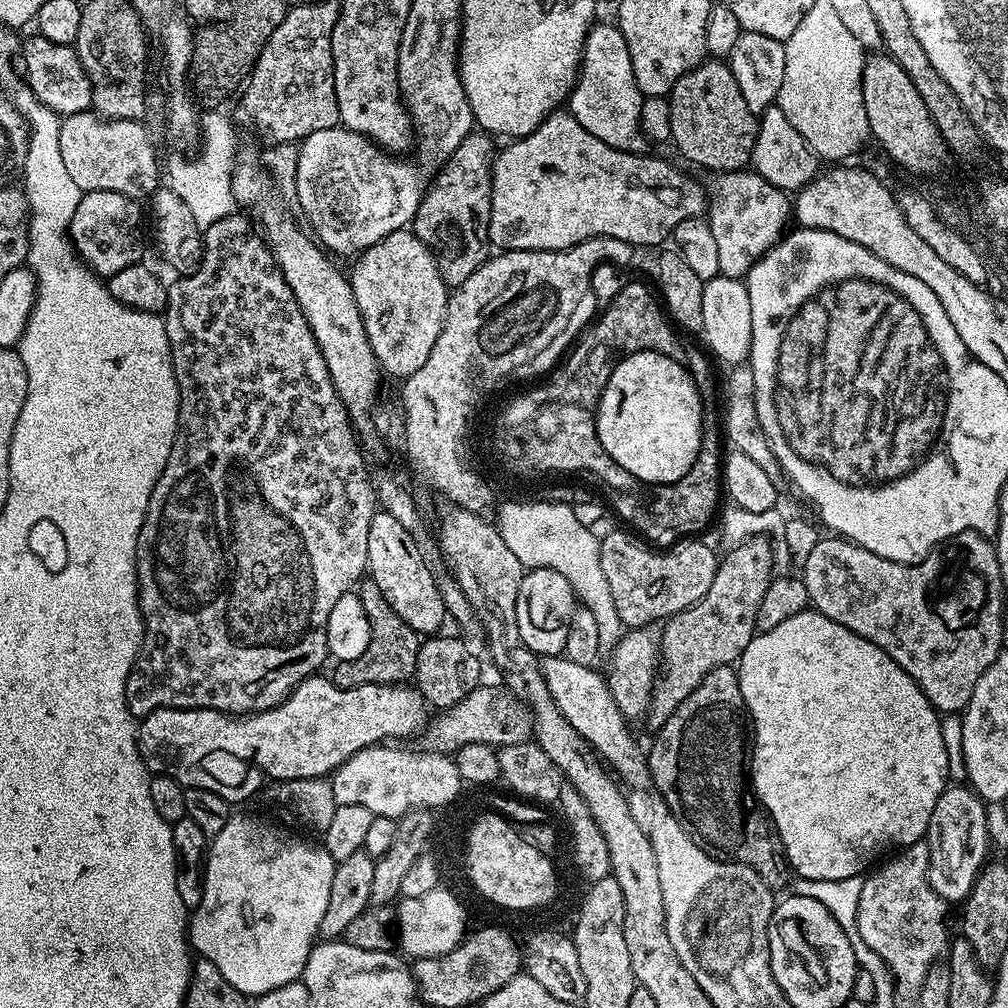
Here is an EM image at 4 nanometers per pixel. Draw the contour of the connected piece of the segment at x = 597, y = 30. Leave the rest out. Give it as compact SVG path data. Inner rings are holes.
M593 23L584 40L584 50L580 62L580 73L576 84L566 101L567 111L585 130L590 130L594 138L602 138L606 146L623 152L644 154L649 151L650 141L640 128L640 115L645 96L640 93L632 77L630 50L626 38L622 38L615 23Z

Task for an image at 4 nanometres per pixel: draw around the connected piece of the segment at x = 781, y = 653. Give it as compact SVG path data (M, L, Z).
M805 610L794 614L794 618L786 618L786 622L774 626L774 630L757 631L750 646L746 646L740 656L738 675L744 706L750 717L750 728L754 733L754 743L750 748L750 784L756 799L772 817L780 841L784 844L788 867L799 879L841 880L860 876L875 856L885 855L884 847L891 840L896 846L907 846L921 843L927 837L930 814L934 814L934 805L949 783L948 744L944 741L944 728L940 725L942 716L928 701L918 682L914 682L914 678L910 678L910 674L906 674L906 670L902 670L902 666L898 666L898 662L894 662L886 650L874 646L874 642L854 634L854 630L826 618L818 611Z

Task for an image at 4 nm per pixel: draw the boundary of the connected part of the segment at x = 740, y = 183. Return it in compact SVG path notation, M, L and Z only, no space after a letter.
M754 170L717 172L706 184L706 219L712 231L712 246L719 275L735 280L748 272L785 235L794 212L789 193L766 182Z

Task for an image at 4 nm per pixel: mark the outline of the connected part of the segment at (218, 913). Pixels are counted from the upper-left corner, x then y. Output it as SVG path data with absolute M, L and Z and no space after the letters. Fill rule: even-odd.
M229 816L226 826L211 837L208 846L202 898L190 916L191 947L200 951L203 959L214 962L222 978L249 998L301 979L306 958L318 940L316 931L325 923L336 865L337 861L319 843L307 844L302 837L256 816Z

